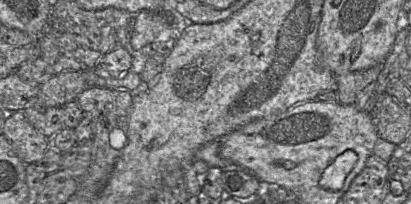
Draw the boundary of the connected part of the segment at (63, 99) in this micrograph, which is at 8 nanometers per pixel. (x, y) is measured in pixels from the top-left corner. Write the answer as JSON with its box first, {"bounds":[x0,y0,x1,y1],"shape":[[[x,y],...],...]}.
{"bounds":[38,71,87,106],"shape":[[[65,71],[59,73],[39,87],[38,100],[48,106],[63,106],[76,101],[78,95],[87,87],[84,71]]]}

